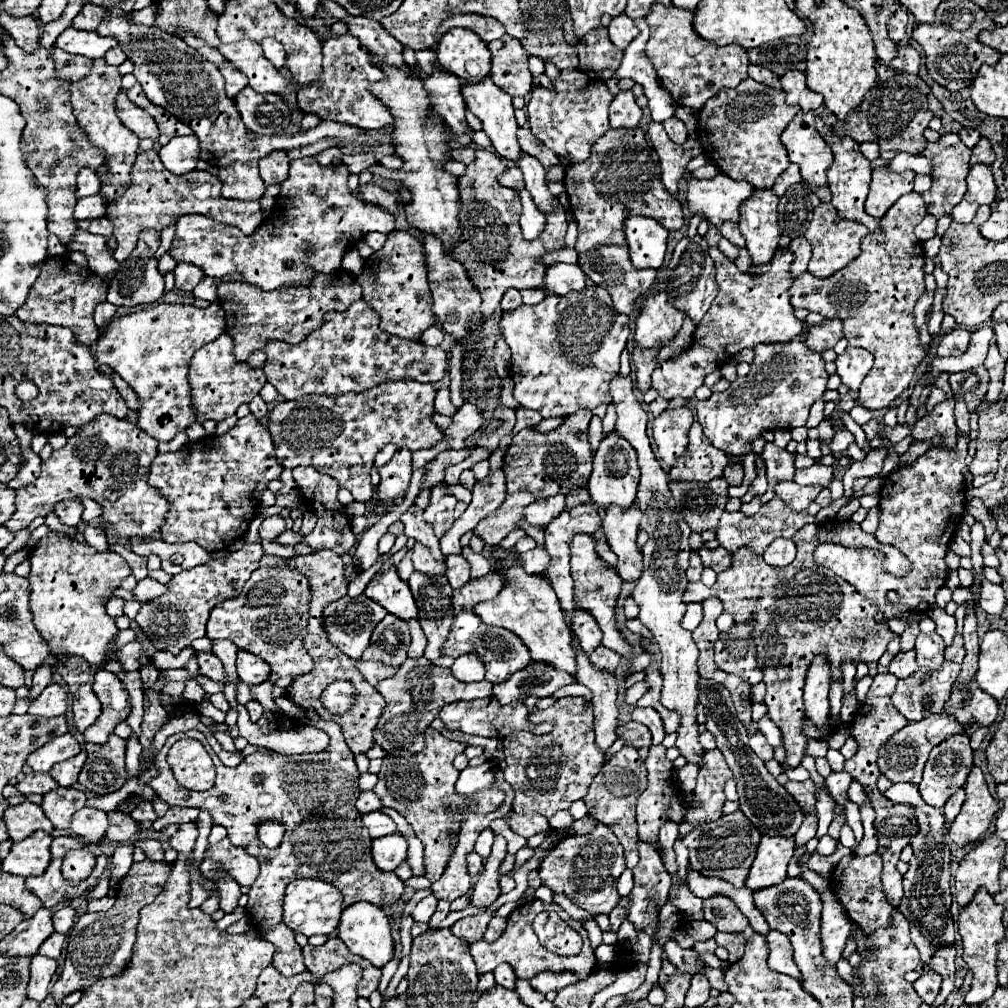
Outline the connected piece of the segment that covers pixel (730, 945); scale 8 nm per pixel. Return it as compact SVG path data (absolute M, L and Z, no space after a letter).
M716 933L714 939L716 939L716 943L720 947L728 949L728 953L730 953L728 961L730 963L740 961L740 957L744 955L744 941L746 941L742 933Z

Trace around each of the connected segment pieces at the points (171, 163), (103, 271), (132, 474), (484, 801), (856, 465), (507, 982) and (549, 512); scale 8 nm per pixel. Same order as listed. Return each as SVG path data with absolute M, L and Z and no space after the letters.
M176 137L168 145L160 149L160 161L164 167L174 175L184 175L196 169L198 165L198 153L200 147L196 143L196 137Z
M90 231L76 233L70 251L82 251L88 257L88 267L94 275L102 279L112 279L114 273L120 269L120 263L114 259L114 253L108 249L106 239L102 235L92 235Z
M98 415L94 421L90 421L84 429L80 429L74 437L68 439L68 443L54 451L50 455L48 461L42 463L42 471L40 471L40 477L28 485L28 487L22 487L16 491L16 513L8 519L6 523L6 529L10 529L12 533L24 529L30 525L32 519L36 517L46 517L54 505L60 501L60 499L66 499L66 497L90 497L94 499L96 503L100 503L104 507L104 515L108 519L108 523L112 525L108 529L108 535L114 535L114 537L158 537L160 535L160 527L164 525L164 515L168 511L168 501L164 501L160 497L160 493L154 489L154 487L148 487L148 467L152 463L152 459L156 457L156 447L158 447L158 441L152 439L150 435L146 435L144 431L140 431L140 427L136 427L134 423L130 421L118 421L116 417L112 415Z
M428 727L426 731L426 747L420 753L408 753L408 751L390 751L382 761L382 769L378 773L378 783L374 787L374 793L380 797L384 807L396 809L414 829L416 837L424 845L424 869L430 883L438 881L440 875L446 869L446 863L454 851L454 835L460 833L464 811L474 813L492 813L496 811L506 795L502 789L488 789L478 791L470 799L454 791L454 783L460 775L458 769L454 769L452 761L456 755L464 753L466 745L458 741L450 741L442 737L436 729Z
M880 447L880 449L870 451L864 461L854 461L854 463L850 463L850 467L846 469L844 479L842 479L842 481L844 481L844 495L846 495L846 497L852 497L852 483L854 483L854 479L880 475L884 459L886 459L886 449Z
M496 967L494 971L494 977L496 977L496 983L504 989L514 989L514 983L516 983L516 975L514 975L514 969L512 967Z
M564 493L548 497L548 499L538 499L536 503L530 503L524 509L524 517L530 525L536 527L546 527L552 519L556 519L562 511L566 509L566 497Z

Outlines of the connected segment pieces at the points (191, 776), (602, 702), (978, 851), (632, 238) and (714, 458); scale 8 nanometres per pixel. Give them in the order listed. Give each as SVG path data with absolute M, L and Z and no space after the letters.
M198 741L174 743L168 751L168 765L178 783L186 789L206 791L214 785L214 763Z
M576 647L578 653L578 675L576 681L590 687L592 691L592 703L594 703L594 731L596 731L596 747L606 753L612 743L618 739L616 727L618 727L618 709L616 709L616 689L618 679L612 679L612 675L604 675L602 671L596 671L592 663L588 663L588 655Z
M988 835L960 861L956 871L954 889L960 907L968 905L978 887L986 887L988 893L998 891L998 873L1002 869L1006 843L998 835Z
M632 215L624 221L624 235L630 249L630 261L638 269L658 269L664 261L668 229L656 219Z
M700 423L690 427L690 443L686 451L676 459L670 469L670 479L674 481L711 481L723 476L724 467L728 464L726 453L712 447L702 433Z

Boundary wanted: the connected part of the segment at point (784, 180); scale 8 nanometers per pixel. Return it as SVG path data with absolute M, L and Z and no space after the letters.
M790 163L790 165L788 165L788 169L786 169L786 171L784 171L784 173L782 173L778 179L776 179L776 183L774 183L772 191L774 191L778 197L782 197L790 185L800 183L800 181L802 181L802 177L800 177L798 167L796 167L794 163Z

